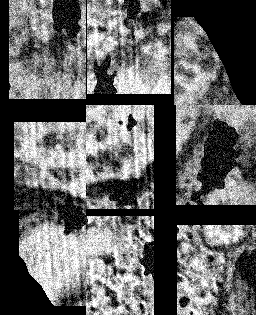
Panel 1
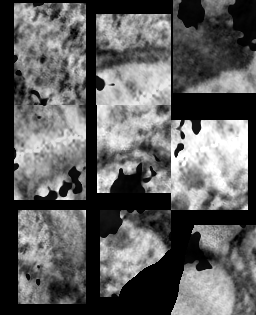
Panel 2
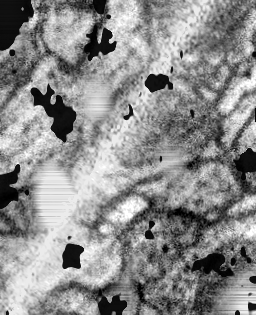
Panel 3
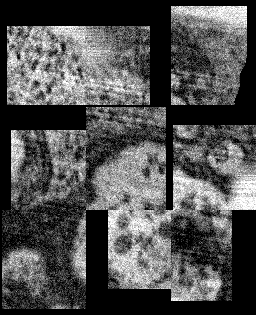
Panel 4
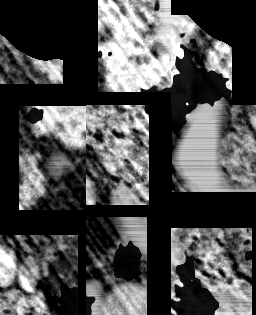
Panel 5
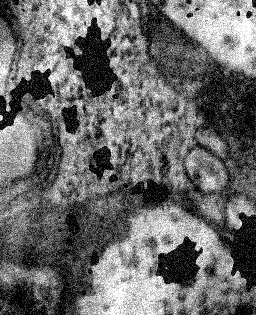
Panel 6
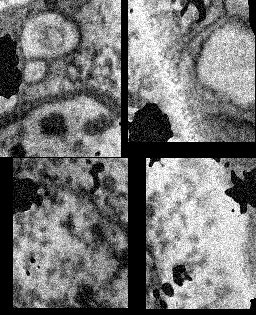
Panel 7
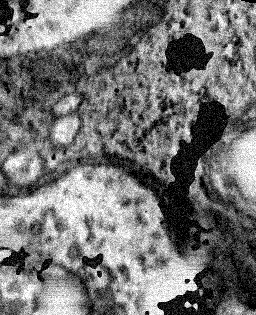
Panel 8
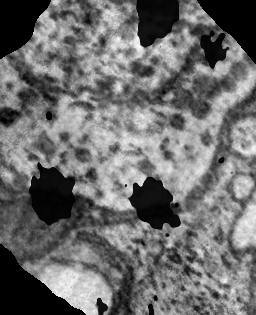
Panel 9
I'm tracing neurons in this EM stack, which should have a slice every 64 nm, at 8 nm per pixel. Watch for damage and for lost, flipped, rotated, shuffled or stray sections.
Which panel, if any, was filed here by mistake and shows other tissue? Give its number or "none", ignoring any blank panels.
3

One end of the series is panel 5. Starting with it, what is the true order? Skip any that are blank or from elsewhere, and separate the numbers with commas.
5, 6, 4, 8, 2, 9, 1, 7

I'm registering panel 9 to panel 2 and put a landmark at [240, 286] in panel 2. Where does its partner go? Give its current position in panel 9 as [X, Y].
[116, 301]

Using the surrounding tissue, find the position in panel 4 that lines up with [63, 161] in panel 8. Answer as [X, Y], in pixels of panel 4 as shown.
[180, 142]

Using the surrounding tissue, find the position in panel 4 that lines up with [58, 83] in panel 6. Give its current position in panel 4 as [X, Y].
[28, 84]

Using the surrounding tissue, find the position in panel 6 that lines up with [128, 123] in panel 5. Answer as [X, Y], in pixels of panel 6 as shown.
[109, 136]

